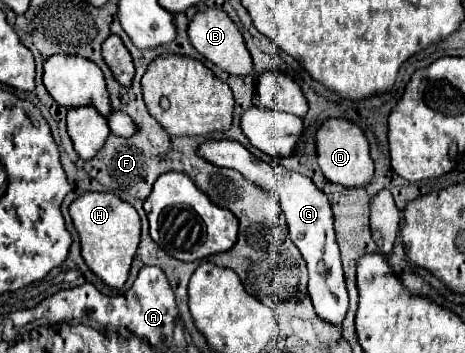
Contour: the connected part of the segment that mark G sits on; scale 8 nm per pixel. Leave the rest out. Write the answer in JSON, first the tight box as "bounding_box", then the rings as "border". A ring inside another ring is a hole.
{"bounding_box":[200,141,348,325],"border":[[[206,141],[200,147],[200,155],[208,161],[212,161],[218,167],[236,169],[244,175],[246,181],[254,183],[268,195],[274,195],[280,201],[280,207],[286,215],[290,237],[298,251],[302,253],[302,259],[306,261],[310,281],[308,281],[308,293],[312,299],[312,305],[316,309],[316,315],[326,321],[328,325],[342,325],[346,311],[348,311],[348,291],[344,283],[342,263],[340,263],[340,251],[338,243],[334,239],[334,217],[330,203],[326,195],[314,185],[314,181],[306,175],[300,175],[296,171],[286,171],[278,165],[270,165],[262,159],[256,159],[246,147],[242,147],[238,141]]]}

